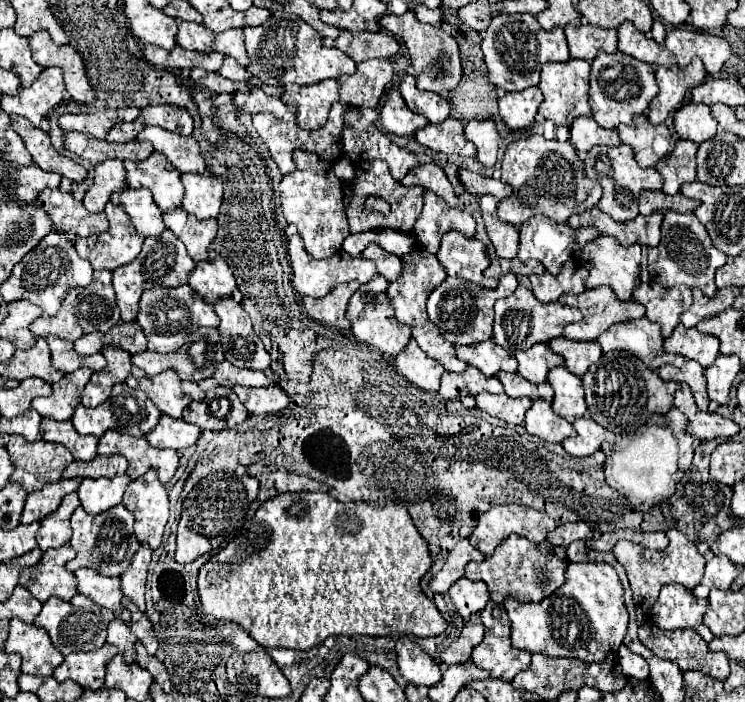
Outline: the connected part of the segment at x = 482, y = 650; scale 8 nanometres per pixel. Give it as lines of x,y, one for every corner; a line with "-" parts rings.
488,601
480,611
480,619
486,627
484,641
472,649
472,663
480,669
488,669
490,677
512,681
512,677
524,671
530,663
530,653
514,649
510,643
508,615
502,605

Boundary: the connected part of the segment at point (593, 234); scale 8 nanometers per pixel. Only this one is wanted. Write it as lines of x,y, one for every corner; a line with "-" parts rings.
530,217
526,223
520,225
520,247
518,247
518,259
538,259
548,273
558,275
562,271
562,265
570,259
574,259
580,249
588,243
594,241
600,233
594,227
580,227
580,229
572,229
570,225
560,225
554,223
548,217

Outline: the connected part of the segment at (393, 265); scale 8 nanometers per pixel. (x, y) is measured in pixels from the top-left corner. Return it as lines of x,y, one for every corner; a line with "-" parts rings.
370,243
362,253
360,253
364,259
370,259
378,273
384,275
388,281
394,281
398,275
400,275
400,269
402,269
402,261
400,257
384,251
378,243

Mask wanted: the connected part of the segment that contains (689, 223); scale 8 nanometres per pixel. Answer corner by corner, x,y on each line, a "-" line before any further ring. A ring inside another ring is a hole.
676,211
664,213
660,245
648,249
648,271
650,271
652,281
656,281
664,287
674,287
674,285
698,287
708,297
714,297
716,295
714,273
724,263
726,263
726,255
720,253
712,245
704,225
698,221
698,217
694,213
686,213
686,215
680,215

